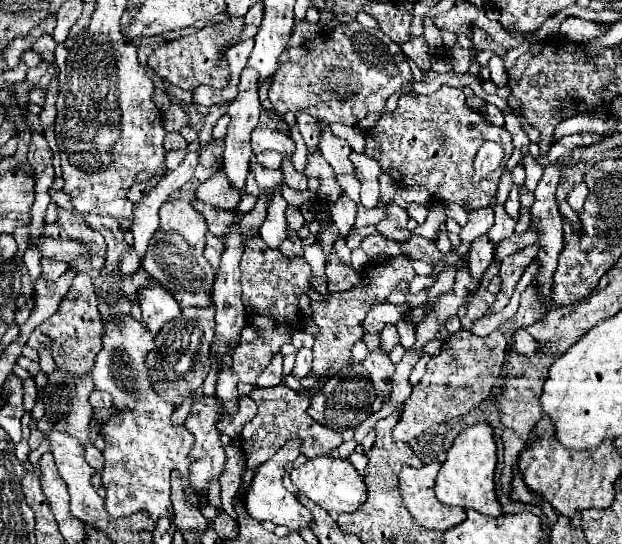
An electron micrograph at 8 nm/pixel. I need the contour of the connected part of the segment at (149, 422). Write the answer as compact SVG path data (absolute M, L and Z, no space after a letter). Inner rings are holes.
M121 316L117 320L103 320L103 348L95 356L95 366L91 370L91 378L93 378L95 390L109 392L111 400L113 400L113 408L119 410L119 414L113 414L99 428L99 434L105 438L105 448L103 448L103 456L105 456L103 486L107 492L105 510L109 512L111 518L131 516L139 510L145 510L153 518L153 522L157 522L163 516L171 518L173 506L171 506L171 498L169 498L169 494L171 494L169 480L171 480L171 472L175 472L175 470L179 472L187 500L193 502L195 506L199 506L195 502L195 498L191 498L191 482L189 482L189 462L191 462L189 452L193 446L193 438L191 438L191 432L183 424L181 426L171 424L171 414L173 414L175 406L171 406L163 398L159 398L151 386L145 360L153 348L155 348L153 334L141 322L137 322L133 316Z

